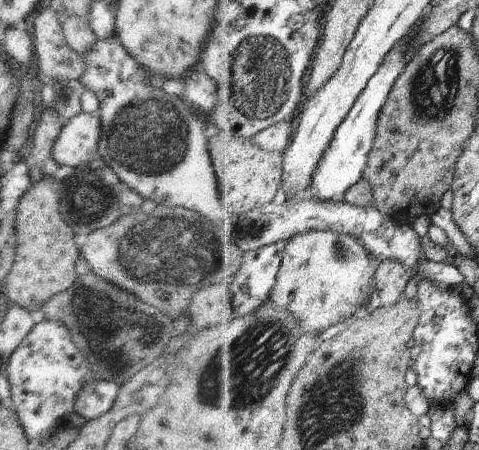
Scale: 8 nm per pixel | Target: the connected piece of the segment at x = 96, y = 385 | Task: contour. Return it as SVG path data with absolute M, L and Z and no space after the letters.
M100 380L84 386L76 396L74 412L87 421L102 416L114 404L120 388L116 382Z

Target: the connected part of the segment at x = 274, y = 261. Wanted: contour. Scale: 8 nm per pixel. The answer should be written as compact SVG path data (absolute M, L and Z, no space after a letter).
M288 241L277 242L246 253L245 268L231 284L238 316L254 314L269 301L278 284L288 244Z

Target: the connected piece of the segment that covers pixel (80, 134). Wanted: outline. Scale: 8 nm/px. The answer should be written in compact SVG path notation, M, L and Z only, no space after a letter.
M80 113L65 122L54 146L52 158L59 166L91 166L97 158L100 120L97 114Z

